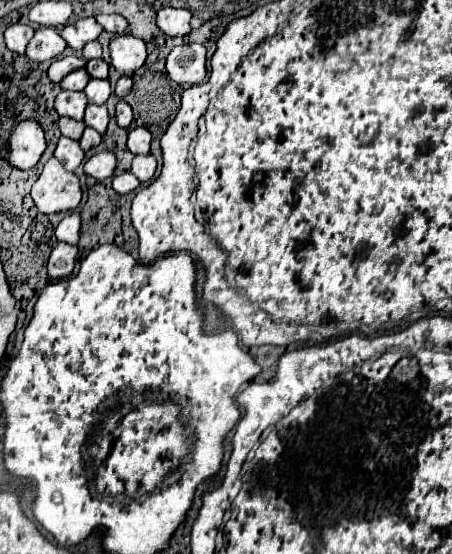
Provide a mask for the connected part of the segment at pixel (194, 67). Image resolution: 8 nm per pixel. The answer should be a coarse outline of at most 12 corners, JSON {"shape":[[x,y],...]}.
{"shape":[[202,44],[172,48],[166,74],[178,84],[200,84],[206,76]]}

